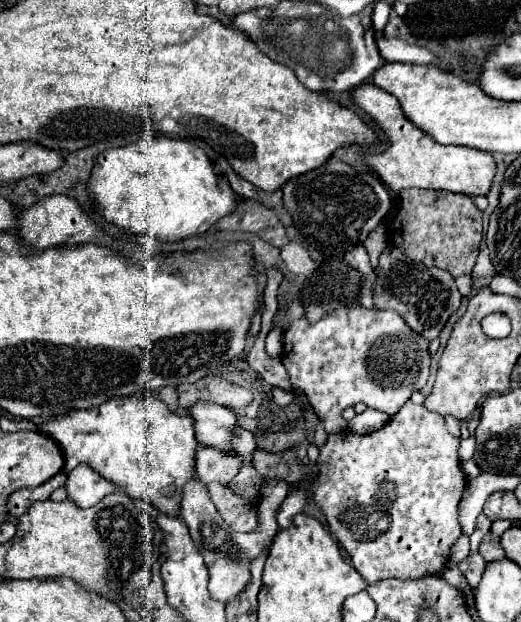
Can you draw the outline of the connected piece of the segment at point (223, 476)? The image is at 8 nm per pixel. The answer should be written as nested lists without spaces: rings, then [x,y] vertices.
[[[198,447],[196,451],[196,473],[206,483],[230,483],[242,465],[244,459],[236,451],[216,451],[214,447]]]

